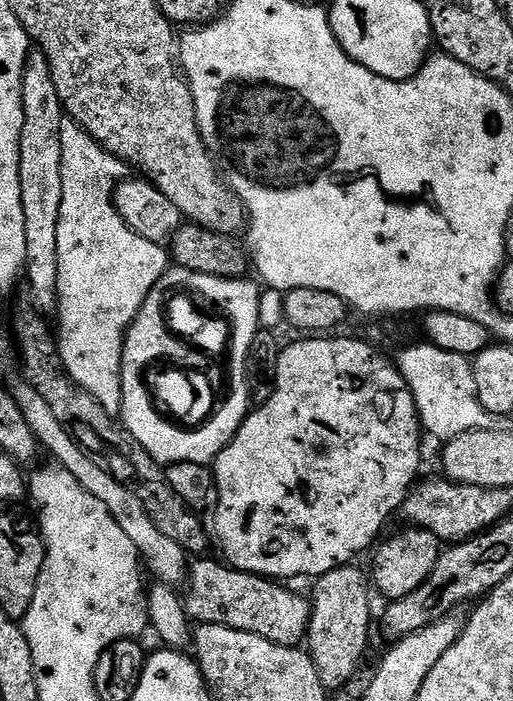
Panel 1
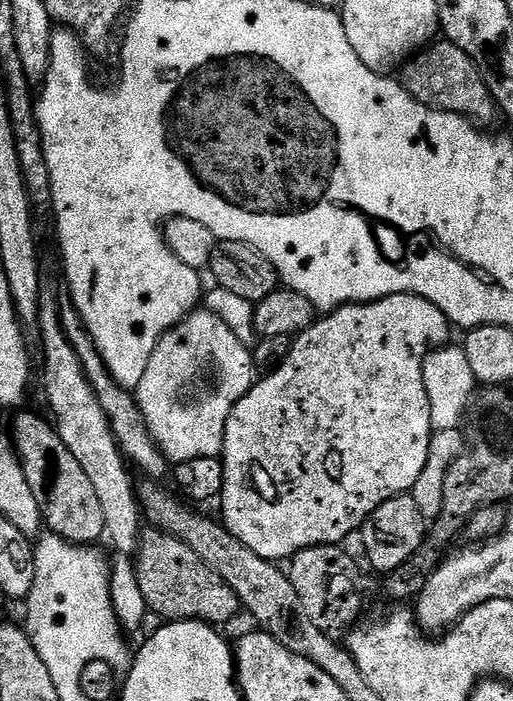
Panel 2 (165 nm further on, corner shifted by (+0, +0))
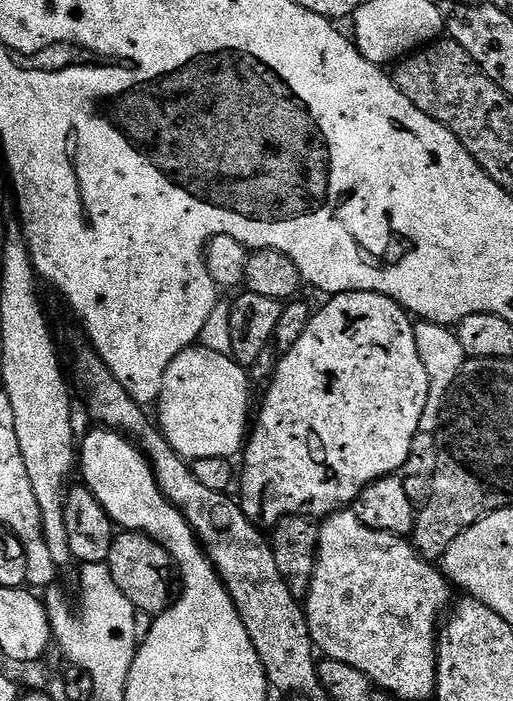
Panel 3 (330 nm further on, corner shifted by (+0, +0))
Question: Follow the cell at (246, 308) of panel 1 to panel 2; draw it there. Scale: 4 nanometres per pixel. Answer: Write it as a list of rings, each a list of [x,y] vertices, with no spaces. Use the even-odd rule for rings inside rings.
[[[197,310],[154,346],[150,366],[146,366],[134,395],[154,442],[169,462],[178,465],[190,458],[214,458],[223,453],[226,418],[253,383],[250,349],[234,338],[222,318]]]

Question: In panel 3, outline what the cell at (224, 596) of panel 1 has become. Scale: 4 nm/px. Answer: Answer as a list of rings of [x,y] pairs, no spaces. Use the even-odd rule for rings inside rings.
[[[121,531],[113,535],[110,558],[106,563],[118,589],[133,603],[138,613],[155,618],[172,607],[178,588],[178,572],[171,554],[159,542],[151,540],[143,532]]]

